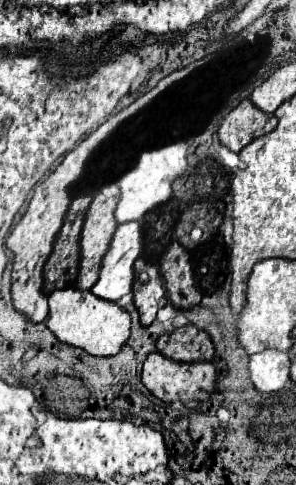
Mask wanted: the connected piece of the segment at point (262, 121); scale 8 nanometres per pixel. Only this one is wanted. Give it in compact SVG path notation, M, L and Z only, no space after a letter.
M244 99L222 121L218 137L224 147L238 153L256 137L270 133L274 127L276 127L276 117L272 113L264 113L258 107L254 107L250 99Z

